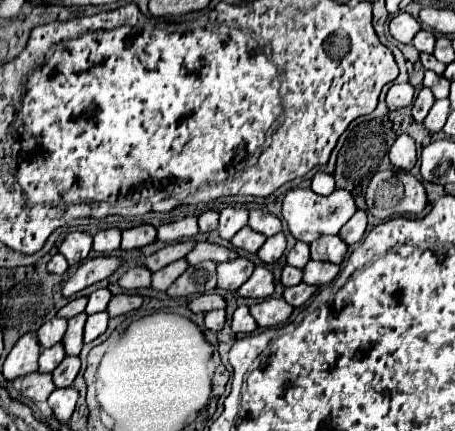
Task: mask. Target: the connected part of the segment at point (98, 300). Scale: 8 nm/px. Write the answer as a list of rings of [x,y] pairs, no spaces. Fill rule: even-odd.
[[[98,289],[94,291],[90,297],[88,297],[88,305],[86,305],[86,315],[92,315],[92,313],[100,313],[100,311],[106,311],[106,305],[110,301],[110,291],[108,289]]]

